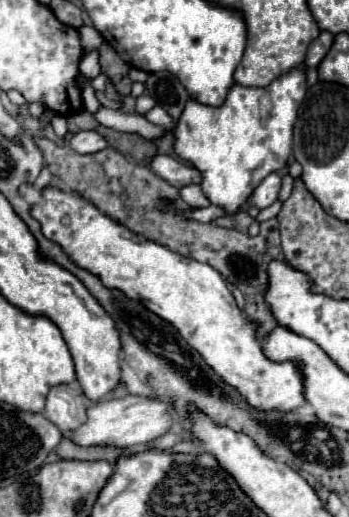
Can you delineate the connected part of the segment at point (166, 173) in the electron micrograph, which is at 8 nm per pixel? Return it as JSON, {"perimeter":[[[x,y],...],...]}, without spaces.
{"perimeter":[[[155,155],[149,167],[177,189],[183,189],[187,185],[201,185],[201,171],[169,155]]]}

